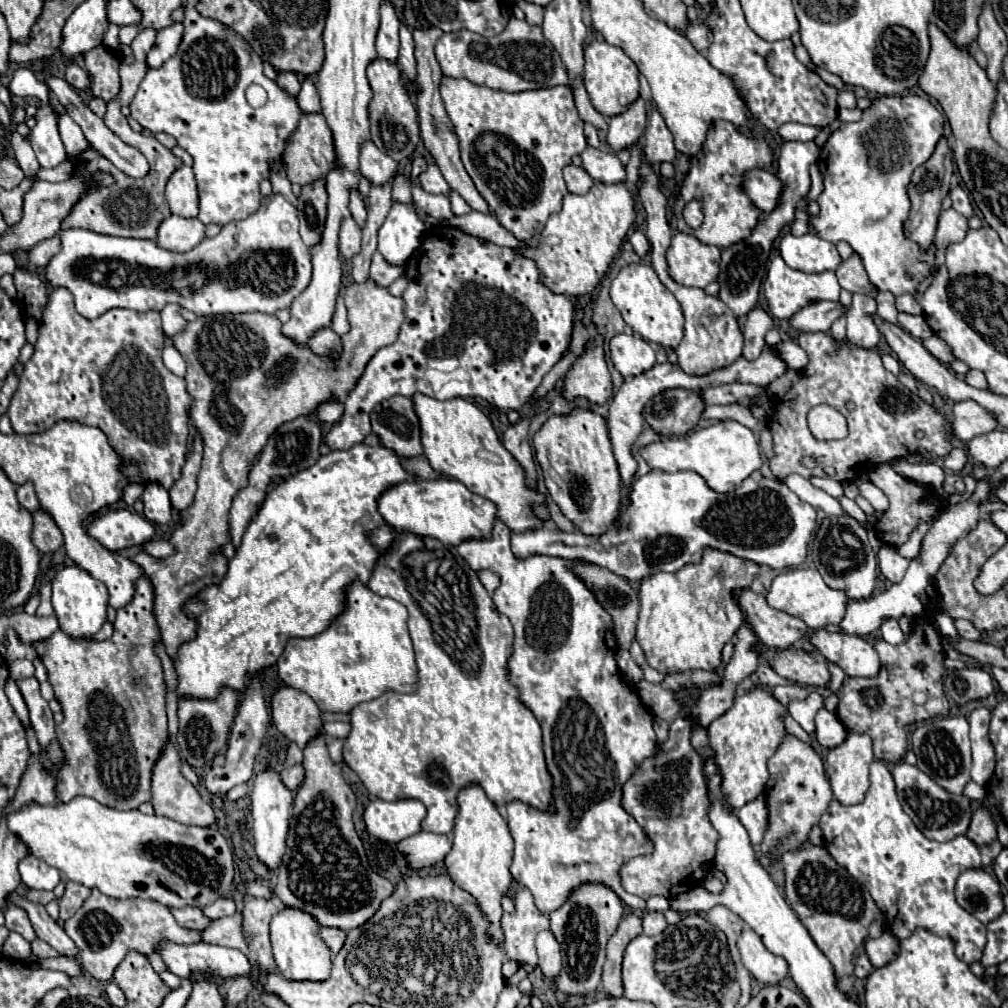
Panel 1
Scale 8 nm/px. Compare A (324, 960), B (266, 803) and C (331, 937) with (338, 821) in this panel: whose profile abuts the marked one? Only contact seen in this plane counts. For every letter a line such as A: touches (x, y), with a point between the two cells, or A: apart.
A: touches (305, 911)
B: touches (288, 829)
C: touches (335, 927)

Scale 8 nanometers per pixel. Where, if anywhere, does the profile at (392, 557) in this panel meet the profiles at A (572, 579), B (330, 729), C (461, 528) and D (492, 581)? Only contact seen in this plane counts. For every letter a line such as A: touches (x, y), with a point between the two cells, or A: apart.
A: touches (531, 712)
B: touches (350, 729)
C: touches (425, 536)
D: touches (482, 584)

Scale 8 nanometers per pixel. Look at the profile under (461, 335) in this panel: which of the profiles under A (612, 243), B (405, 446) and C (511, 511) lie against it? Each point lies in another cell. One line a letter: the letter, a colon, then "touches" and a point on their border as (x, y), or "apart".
A: touches (545, 283)
B: touches (384, 400)
C: touches (440, 399)

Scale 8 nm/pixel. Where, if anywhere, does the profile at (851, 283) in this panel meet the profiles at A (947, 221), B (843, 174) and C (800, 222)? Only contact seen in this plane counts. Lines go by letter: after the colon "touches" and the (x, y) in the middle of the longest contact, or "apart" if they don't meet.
A: apart
B: touches (866, 272)
C: apart

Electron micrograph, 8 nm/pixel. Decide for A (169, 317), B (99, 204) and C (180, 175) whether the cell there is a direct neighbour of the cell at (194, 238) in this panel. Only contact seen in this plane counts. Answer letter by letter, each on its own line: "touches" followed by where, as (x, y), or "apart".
A: apart
B: touches (159, 225)
C: touches (183, 216)

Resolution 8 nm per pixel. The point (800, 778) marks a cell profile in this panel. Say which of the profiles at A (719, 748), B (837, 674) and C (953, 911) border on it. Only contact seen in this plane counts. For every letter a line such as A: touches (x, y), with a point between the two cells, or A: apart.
A: touches (768, 760)
B: apart
C: touches (825, 810)

